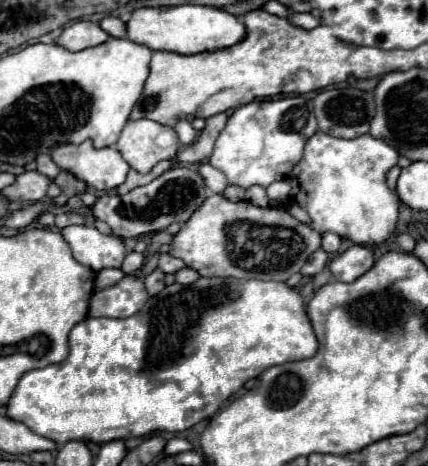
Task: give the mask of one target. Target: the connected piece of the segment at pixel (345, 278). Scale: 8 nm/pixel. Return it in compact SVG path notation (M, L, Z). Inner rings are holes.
M351 245L345 253L331 259L329 269L337 281L351 283L373 267L373 253L363 245Z

